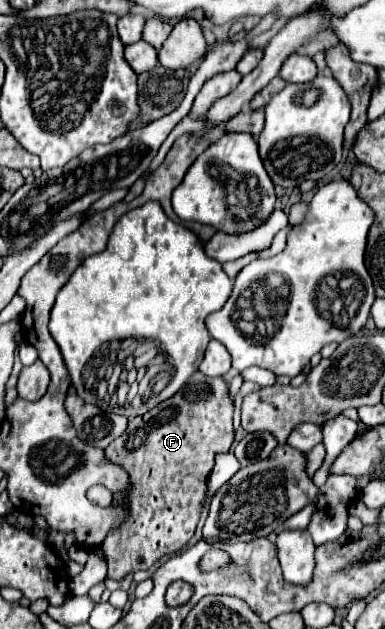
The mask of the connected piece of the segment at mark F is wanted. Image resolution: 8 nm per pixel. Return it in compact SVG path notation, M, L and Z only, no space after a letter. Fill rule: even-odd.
M195 372L189 382L169 400L161 402L143 416L129 420L127 430L105 448L105 456L125 468L131 476L131 492L125 498L129 506L129 518L125 526L113 530L103 542L103 552L109 564L109 578L123 580L129 572L149 570L161 556L177 554L193 536L201 516L201 506L207 496L207 480L215 462L215 454L227 452L233 444L233 398L223 378L209 378Z

